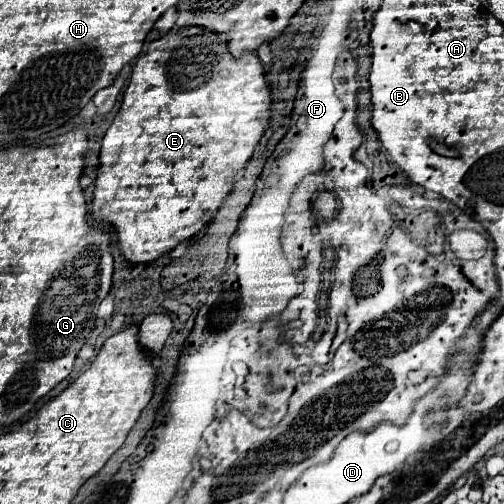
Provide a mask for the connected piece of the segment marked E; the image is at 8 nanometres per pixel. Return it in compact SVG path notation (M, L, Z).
M174 27L148 45L148 51L136 61L136 65L132 69L130 83L122 95L120 111L116 113L110 129L104 135L102 149L100 149L100 169L98 169L94 199L92 199L92 215L96 219L108 221L116 227L120 251L128 261L132 261L132 263L154 261L160 255L172 251L180 241L196 235L208 221L212 221L212 217L224 203L226 195L232 191L234 175L244 169L246 161L252 157L254 147L258 145L260 137L264 135L264 131L268 127L270 105L272 105L272 91L264 79L262 61L258 59L258 55L254 51L244 51L240 57L232 57L232 53L228 51L228 41L224 39L222 33L210 33L204 27L180 27L180 29Z

